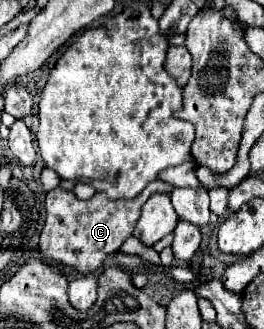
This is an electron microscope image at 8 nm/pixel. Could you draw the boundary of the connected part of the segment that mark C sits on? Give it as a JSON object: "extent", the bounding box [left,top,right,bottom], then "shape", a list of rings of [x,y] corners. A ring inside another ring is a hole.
{"extent":[39,180,175,274],"shape":[[[153,180],[147,184],[147,188],[135,196],[135,200],[107,200],[103,192],[95,194],[91,200],[77,200],[73,192],[55,188],[47,192],[45,198],[45,226],[41,230],[41,240],[39,240],[39,250],[47,262],[57,262],[63,266],[69,266],[81,274],[89,272],[99,272],[103,260],[121,248],[121,244],[133,234],[135,224],[141,214],[141,206],[147,202],[147,198],[155,192],[165,192],[171,194],[175,190],[173,184],[167,184],[163,180]]]}

